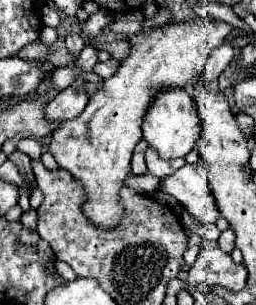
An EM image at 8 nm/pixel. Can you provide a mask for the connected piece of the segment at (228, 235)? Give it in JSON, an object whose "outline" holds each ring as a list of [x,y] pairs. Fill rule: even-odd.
{"outline":[[[225,230],[221,236],[219,236],[219,248],[225,250],[227,254],[231,254],[231,250],[235,248],[235,232],[233,230]]]}

